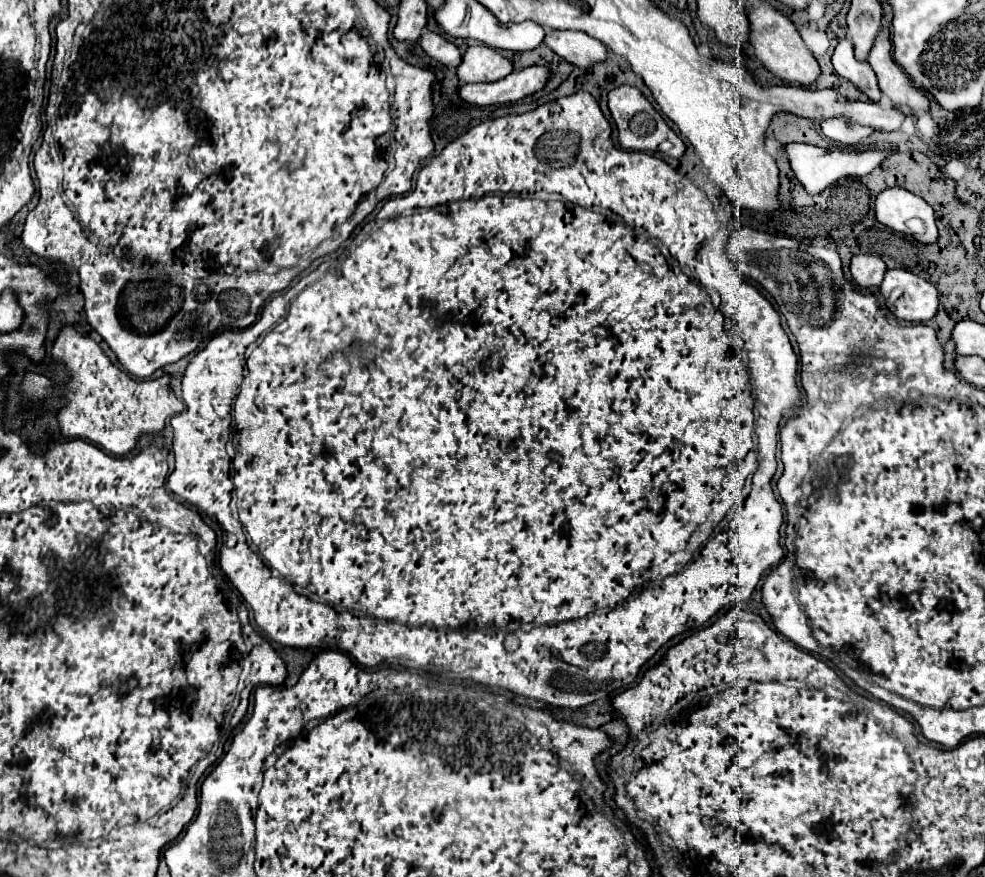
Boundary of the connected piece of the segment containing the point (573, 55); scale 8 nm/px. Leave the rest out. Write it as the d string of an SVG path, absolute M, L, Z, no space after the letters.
M551 31L545 37L545 45L579 69L591 69L607 61L607 47L581 31Z

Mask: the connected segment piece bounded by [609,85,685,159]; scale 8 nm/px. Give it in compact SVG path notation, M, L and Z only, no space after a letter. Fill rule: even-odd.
M621 85L617 89L613 89L609 93L609 109L613 115L613 121L619 129L619 143L623 149L629 151L651 151L655 153L659 149L659 143L669 141L671 149L669 149L669 157L679 159L685 153L685 143L677 137L677 133L663 121L661 113L657 113L653 109L653 105L647 101L647 97L631 85Z

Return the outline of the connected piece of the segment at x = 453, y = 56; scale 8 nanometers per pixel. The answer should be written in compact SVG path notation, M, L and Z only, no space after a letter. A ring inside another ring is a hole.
M425 31L421 37L421 47L425 49L427 55L431 55L433 59L441 61L447 67L457 67L463 53L451 43L447 41L443 35L433 33L433 31Z

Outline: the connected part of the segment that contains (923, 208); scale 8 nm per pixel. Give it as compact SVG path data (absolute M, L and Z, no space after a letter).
M889 187L875 199L875 217L885 227L913 235L921 243L937 241L933 209L905 187Z

